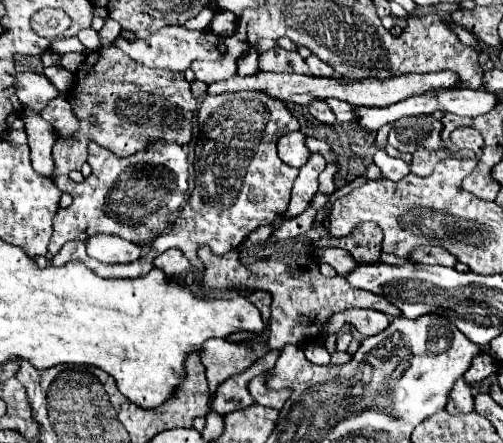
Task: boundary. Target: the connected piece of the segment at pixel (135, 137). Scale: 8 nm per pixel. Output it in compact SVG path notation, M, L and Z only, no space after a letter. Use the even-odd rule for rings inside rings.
M102 47L88 53L82 69L76 73L76 85L66 99L70 101L74 115L82 121L78 137L66 137L66 141L54 143L54 175L68 175L74 169L82 169L88 157L86 143L90 139L118 157L130 157L132 153L146 149L146 145L152 145L152 139L180 145L188 145L192 141L198 103L192 97L190 83L184 75L170 69L138 65L118 47ZM94 121L98 121L96 127Z

